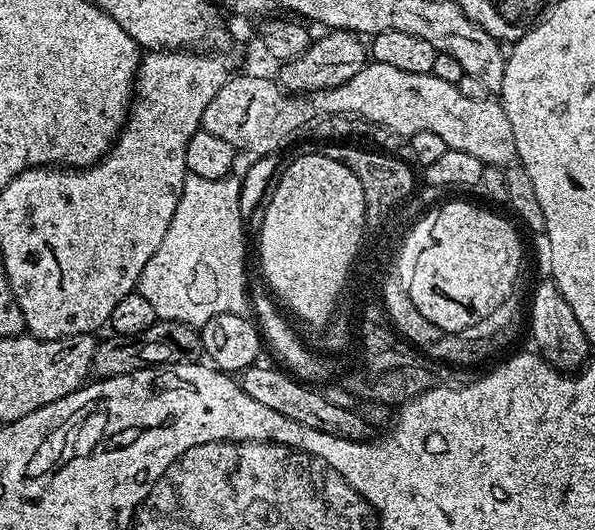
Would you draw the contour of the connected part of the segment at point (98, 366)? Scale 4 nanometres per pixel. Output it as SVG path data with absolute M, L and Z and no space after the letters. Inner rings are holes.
M159 319L149 329L144 329L144 333L135 335L110 333L107 336L107 339L104 337L98 339L94 354L92 371L98 379L131 375L145 367L167 367L169 363L197 363L203 358L201 330L180 321Z

